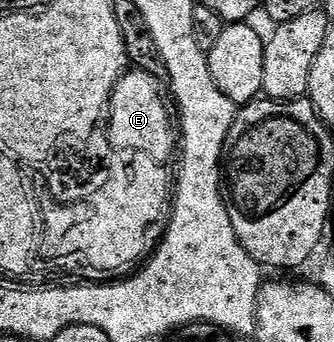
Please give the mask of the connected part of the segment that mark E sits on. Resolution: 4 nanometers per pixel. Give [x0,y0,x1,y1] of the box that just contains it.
[108,68,178,165]

